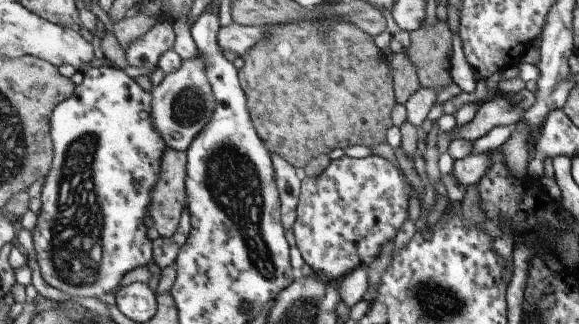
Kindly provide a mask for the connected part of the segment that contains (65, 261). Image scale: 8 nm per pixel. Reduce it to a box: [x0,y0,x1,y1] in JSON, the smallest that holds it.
[30,65,166,298]

